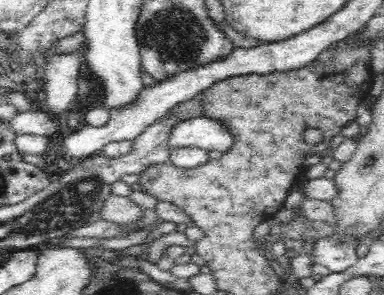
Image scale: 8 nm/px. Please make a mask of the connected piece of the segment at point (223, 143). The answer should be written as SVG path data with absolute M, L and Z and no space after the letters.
M208 117L189 118L178 122L167 139L167 148L198 148L208 152L226 152L233 139L218 121Z

